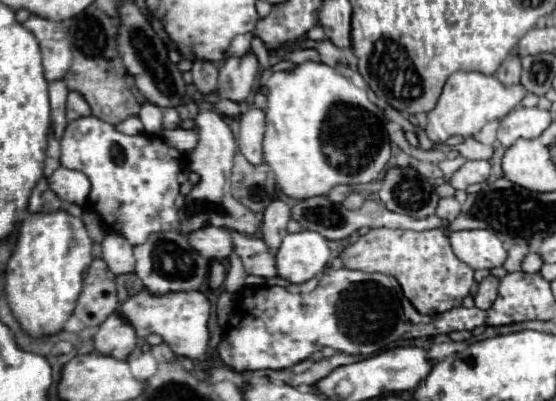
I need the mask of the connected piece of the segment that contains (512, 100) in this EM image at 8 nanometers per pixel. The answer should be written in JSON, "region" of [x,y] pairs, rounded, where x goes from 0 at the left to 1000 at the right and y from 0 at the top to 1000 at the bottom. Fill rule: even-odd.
{"region":[[[813,182],[795,222],[795,237],[777,277],[766,282],[766,312],[763,327],[777,357],[799,357],[813,337],[849,342],[860,332],[878,302],[903,297],[914,287],[932,252],[950,237],[939,212],[903,212],[888,187],[867,187],[867,182]]]}

